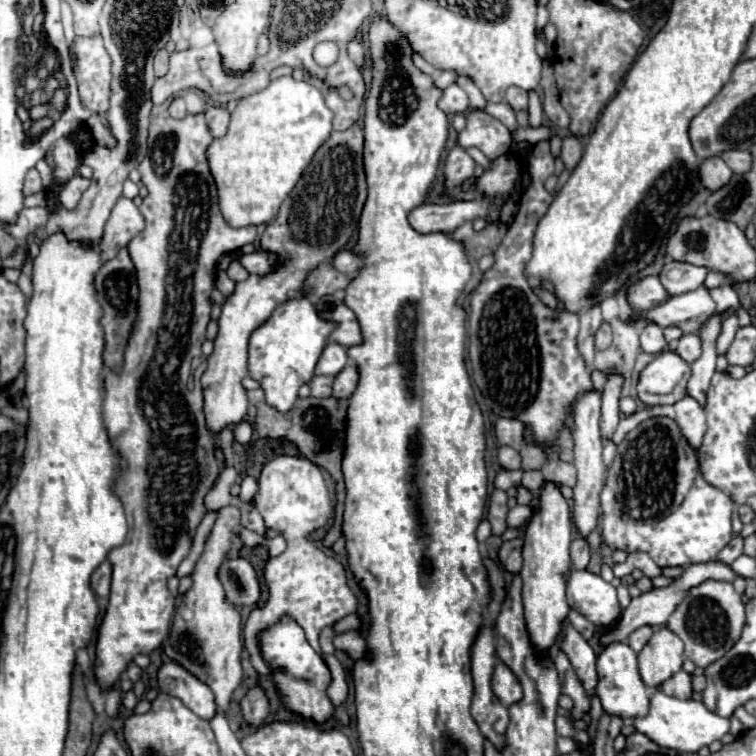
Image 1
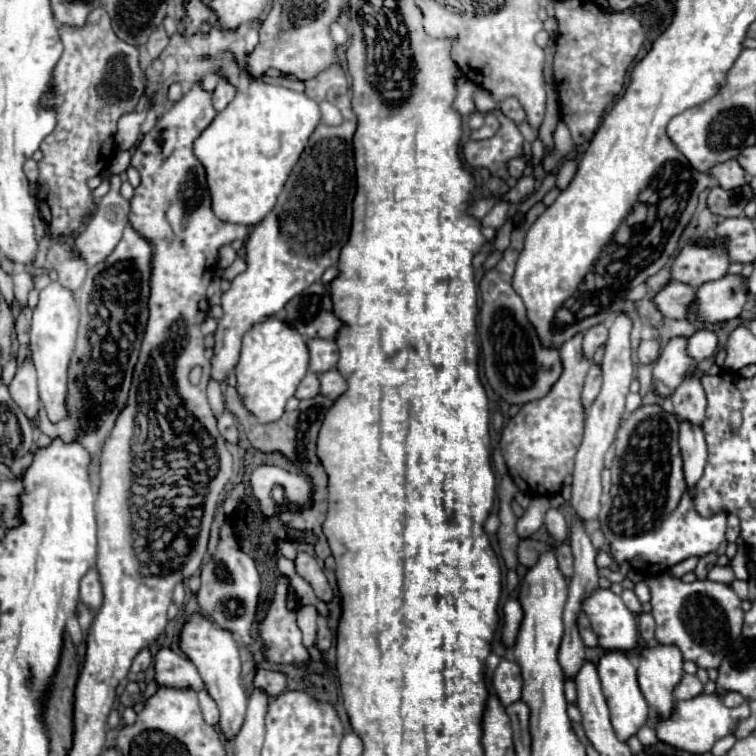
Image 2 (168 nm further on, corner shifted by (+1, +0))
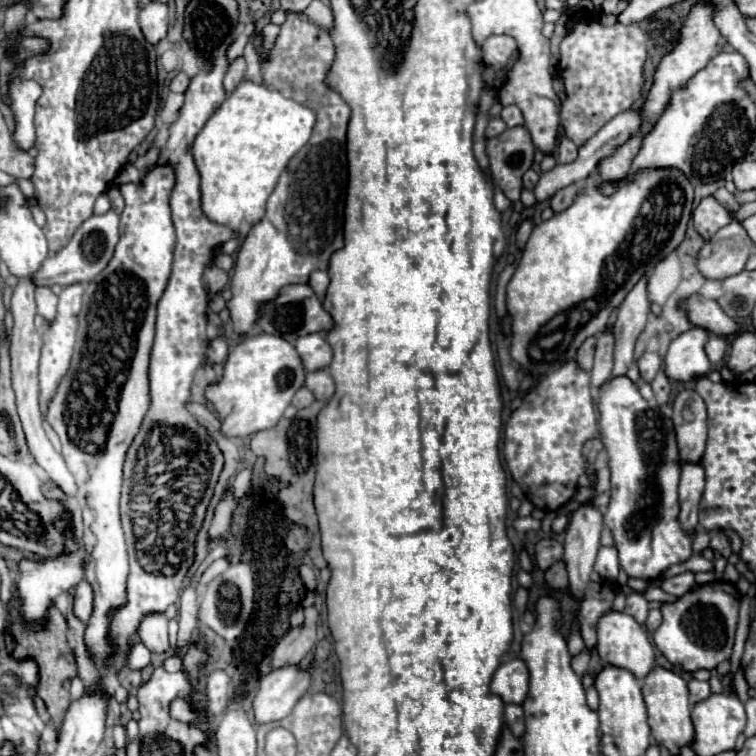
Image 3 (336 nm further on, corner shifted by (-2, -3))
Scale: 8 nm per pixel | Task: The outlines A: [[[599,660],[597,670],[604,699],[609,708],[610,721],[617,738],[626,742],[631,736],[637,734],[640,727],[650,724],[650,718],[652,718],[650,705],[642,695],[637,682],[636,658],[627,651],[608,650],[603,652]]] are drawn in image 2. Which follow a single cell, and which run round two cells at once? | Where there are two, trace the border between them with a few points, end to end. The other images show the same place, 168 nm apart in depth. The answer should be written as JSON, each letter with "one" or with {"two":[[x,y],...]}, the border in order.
{"A":"one"}

